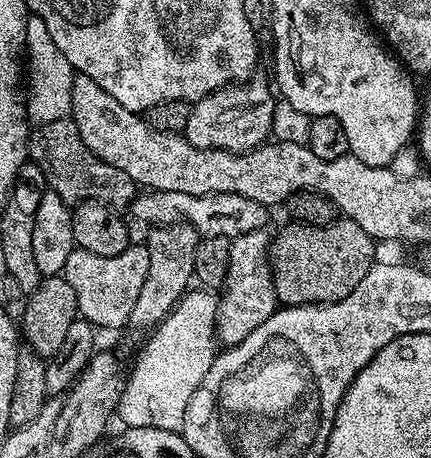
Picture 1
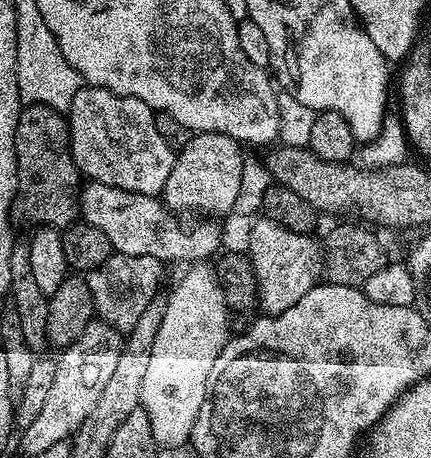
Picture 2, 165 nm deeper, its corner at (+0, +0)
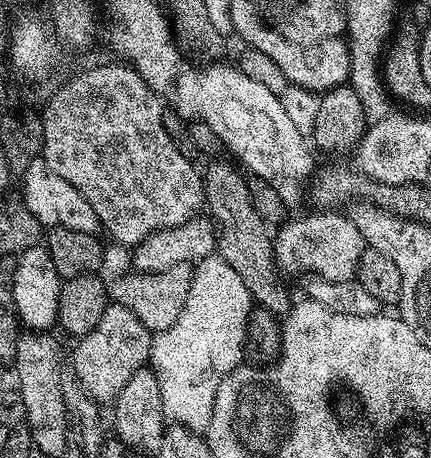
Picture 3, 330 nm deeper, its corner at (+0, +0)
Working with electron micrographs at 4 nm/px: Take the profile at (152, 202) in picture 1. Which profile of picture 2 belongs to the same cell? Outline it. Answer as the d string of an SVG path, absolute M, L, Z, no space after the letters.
M88 182L79 193L78 212L83 223L102 230L102 234L110 238L113 249L121 256L153 256L161 262L204 262L221 251L220 228L215 219L204 218L201 224L193 228L183 228L180 225L181 217L174 214L163 199L155 196L134 194L114 186Z

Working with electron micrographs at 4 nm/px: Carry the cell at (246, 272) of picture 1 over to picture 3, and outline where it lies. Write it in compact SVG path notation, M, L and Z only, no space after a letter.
M316 210L313 216L300 216L279 225L274 232L272 253L276 255L276 267L281 273L296 276L304 272L308 276L320 276L323 280L351 280L360 264L366 245L358 226L354 226L351 215L340 210Z

